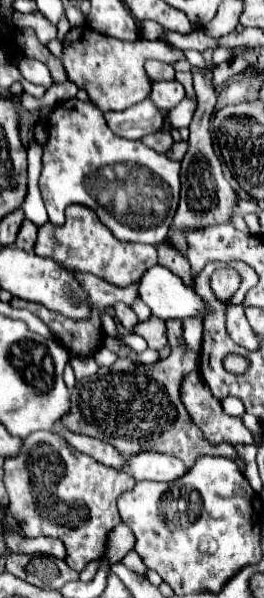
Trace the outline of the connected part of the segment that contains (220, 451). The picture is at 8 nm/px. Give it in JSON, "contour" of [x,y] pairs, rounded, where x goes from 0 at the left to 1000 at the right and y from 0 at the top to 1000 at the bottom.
{"contour":[[[633,537],[648,594],[617,607],[534,610],[496,600],[443,600],[420,614],[375,614],[375,620],[330,634],[292,637],[269,654],[269,691],[239,697],[239,714],[420,741],[451,758],[496,764],[542,754],[595,754],[678,764],[708,781],[739,778],[739,768],[761,761],[799,764],[867,764],[883,768],[913,791],[928,774],[905,768],[875,744],[799,744],[777,737],[769,724],[723,704],[701,687],[678,644],[708,620],[739,617],[754,607],[754,590],[723,587],[693,567],[693,540]]]}

